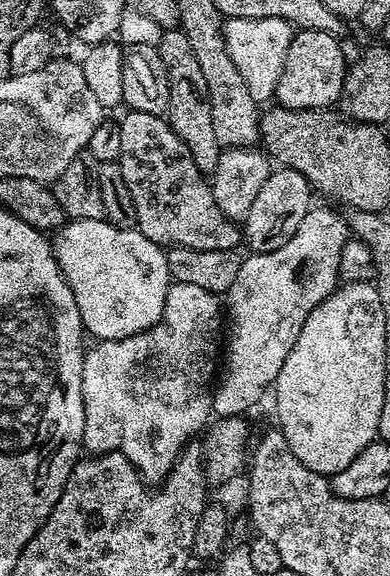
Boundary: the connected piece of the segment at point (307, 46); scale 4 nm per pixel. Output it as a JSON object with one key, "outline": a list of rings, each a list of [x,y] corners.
{"outline":[[[296,29],[289,44],[289,52],[285,52],[285,62],[281,68],[281,78],[277,80],[274,101],[290,110],[326,110],[334,107],[341,96],[341,88],[349,65],[349,58],[343,55],[343,46],[339,41],[336,35],[329,32]]]}

